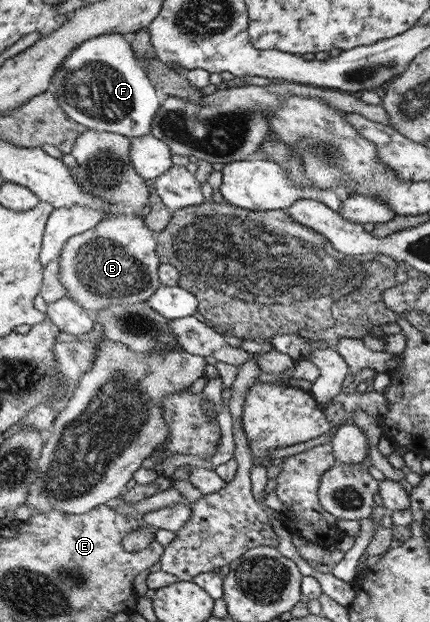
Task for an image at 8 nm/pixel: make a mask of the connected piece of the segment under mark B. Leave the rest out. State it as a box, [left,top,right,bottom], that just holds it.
[59,130,163,315]

